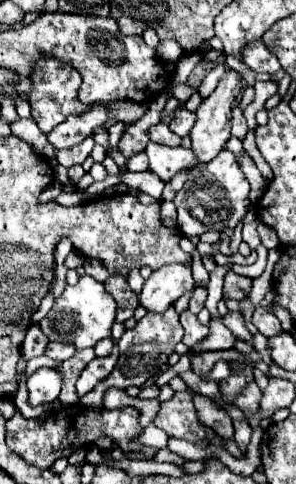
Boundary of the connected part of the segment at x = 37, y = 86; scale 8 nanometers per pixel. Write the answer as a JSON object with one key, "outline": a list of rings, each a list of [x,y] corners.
{"outline":[[[42,59],[42,63],[34,67],[34,75],[30,77],[30,81],[32,91],[28,95],[28,103],[32,107],[32,119],[38,123],[42,133],[50,133],[68,115],[82,115],[90,109],[78,99],[78,87],[82,83],[82,77],[78,75],[78,71],[74,71],[74,67],[64,67],[64,63],[58,63],[58,59]]]}

